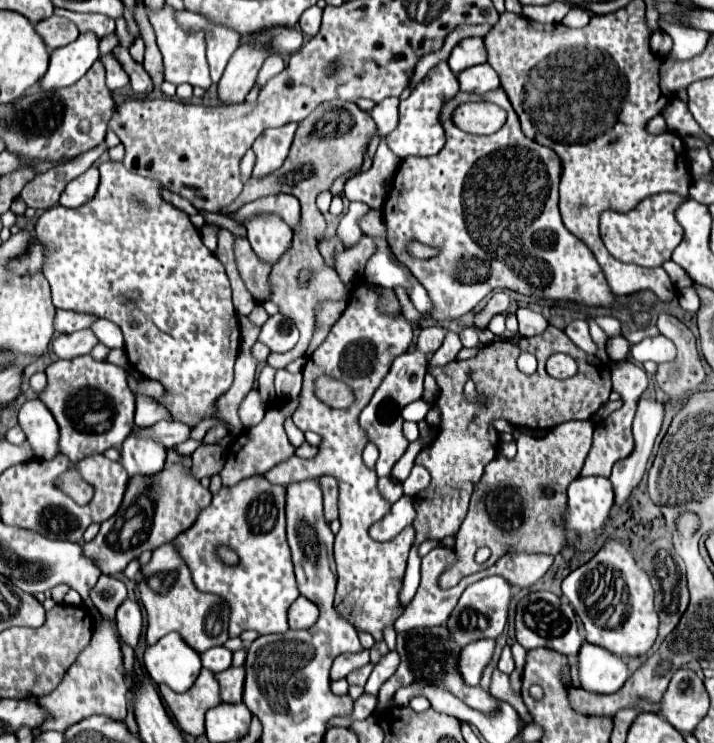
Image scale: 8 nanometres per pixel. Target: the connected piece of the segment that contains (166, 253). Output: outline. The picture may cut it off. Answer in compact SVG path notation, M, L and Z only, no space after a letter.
M116 161L100 163L98 171L100 171L100 185L98 185L96 195L88 203L84 203L84 205L80 205L76 209L68 209L68 207L62 207L62 205L46 209L40 215L40 219L36 221L36 227L34 227L38 241L44 245L44 267L42 267L42 273L44 273L44 277L50 283L54 305L58 309L72 309L72 311L92 313L96 317L102 317L102 319L108 319L108 321L116 323L122 329L122 333L124 333L124 341L126 341L124 351L128 355L130 365L134 365L144 377L156 379L156 381L160 381L166 387L168 395L160 403L166 409L170 409L170 413L174 415L176 421L184 421L188 425L198 425L202 419L212 415L216 399L224 391L228 391L228 387L232 385L232 379L234 379L234 371L232 369L234 369L234 361L236 361L238 347L240 347L240 323L238 323L236 311L232 307L228 277L224 273L222 263L216 259L216 255L204 247L204 243L200 239L200 231L190 223L190 217L184 211L176 209L174 205L170 205L168 201L162 199L162 185L160 185L160 181L144 179L140 175L132 175L132 173L128 173L128 169L124 169L122 163L116 163Z

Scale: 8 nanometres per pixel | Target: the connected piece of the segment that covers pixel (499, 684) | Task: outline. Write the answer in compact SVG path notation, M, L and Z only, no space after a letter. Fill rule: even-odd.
M494 669L494 673L492 673L490 693L492 693L494 697L498 697L500 701L510 703L510 705L518 711L518 715L520 715L520 719L522 719L524 723L532 723L532 717L530 717L530 713L528 713L526 705L522 703L522 697L520 697L520 695L516 695L516 693L512 693L512 689L508 687L508 675L500 673L498 669Z

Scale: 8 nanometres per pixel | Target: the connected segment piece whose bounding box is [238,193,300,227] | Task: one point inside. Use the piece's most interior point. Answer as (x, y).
(287, 206)

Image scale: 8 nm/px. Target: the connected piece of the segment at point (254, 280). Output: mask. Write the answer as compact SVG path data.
M236 237L234 243L234 257L236 257L236 267L240 271L240 277L248 291L252 293L256 303L268 301L272 295L270 285L268 285L268 275L270 275L270 265L264 263L250 247L246 237Z

